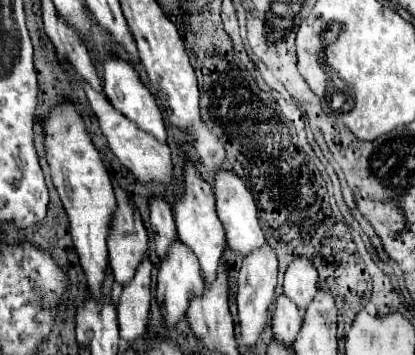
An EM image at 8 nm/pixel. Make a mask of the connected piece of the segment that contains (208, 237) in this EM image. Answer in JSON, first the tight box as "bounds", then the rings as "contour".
{"bounds":[174,162,226,286],"contour":[[[192,162],[186,164],[186,188],[182,198],[174,204],[174,220],[178,228],[178,238],[182,244],[186,244],[194,256],[200,262],[200,270],[204,276],[204,282],[210,286],[216,280],[218,266],[222,262],[222,254],[226,248],[226,238],[224,238],[224,226],[216,214],[216,200],[212,188],[200,178],[198,170],[194,168]]]}

